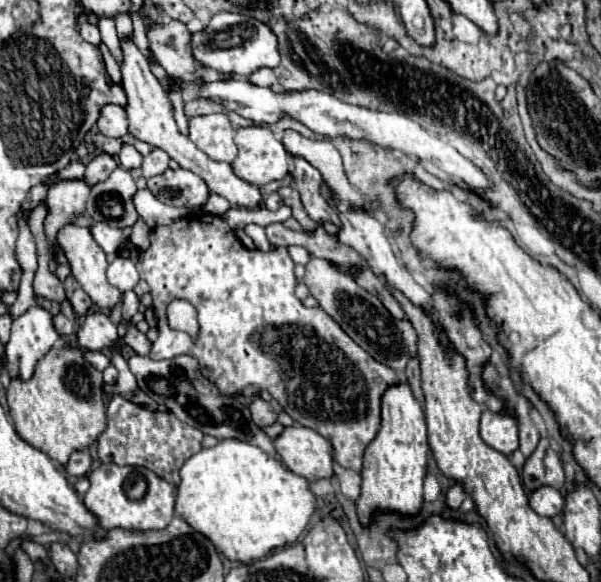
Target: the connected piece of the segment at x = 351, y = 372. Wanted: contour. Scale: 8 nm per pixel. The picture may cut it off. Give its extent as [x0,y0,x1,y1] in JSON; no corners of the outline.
[120,215,400,473]

